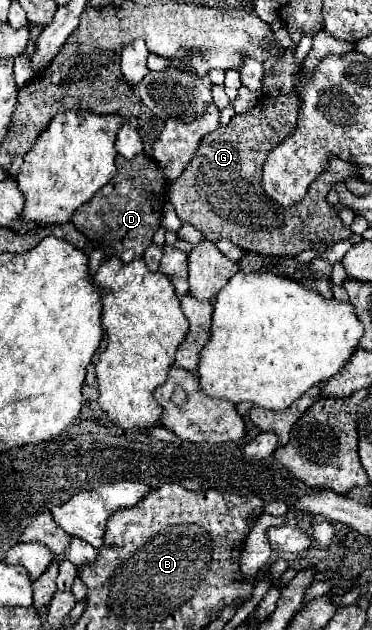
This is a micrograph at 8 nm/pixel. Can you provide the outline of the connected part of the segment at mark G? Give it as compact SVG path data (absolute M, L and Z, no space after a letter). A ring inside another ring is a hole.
M296 93L276 99L260 97L254 109L244 115L234 115L228 125L208 133L200 141L194 159L168 189L168 201L174 205L176 215L202 231L212 243L226 237L238 247L260 255L296 257L312 249L314 241L334 245L342 239L350 239L352 231L340 221L336 209L326 203L326 195L334 183L346 183L350 177L356 177L356 165L334 157L328 171L310 185L304 201L288 209L276 205L262 189L262 165L268 153L296 129L298 107L300 99Z

